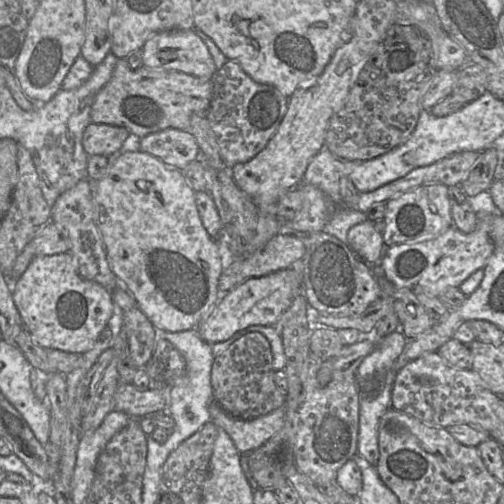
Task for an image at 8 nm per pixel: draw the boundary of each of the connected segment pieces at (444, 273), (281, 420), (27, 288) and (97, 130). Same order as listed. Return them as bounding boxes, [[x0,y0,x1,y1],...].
[[379,217,494,297],[210,402,285,454],[12,254,113,351],[82,122,132,156]]

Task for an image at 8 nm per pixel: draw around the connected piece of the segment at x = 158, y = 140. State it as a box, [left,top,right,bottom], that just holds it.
[138,128,200,170]

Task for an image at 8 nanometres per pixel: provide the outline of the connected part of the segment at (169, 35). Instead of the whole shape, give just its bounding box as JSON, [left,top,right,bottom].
[141,29,217,79]

